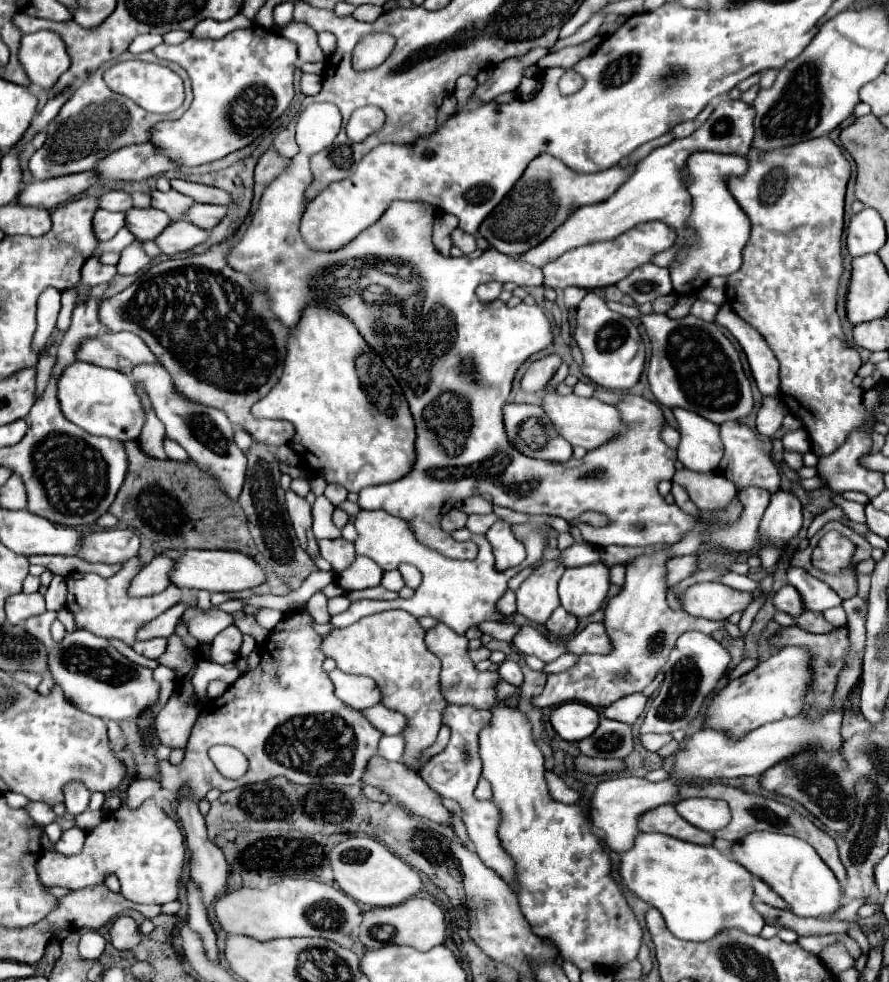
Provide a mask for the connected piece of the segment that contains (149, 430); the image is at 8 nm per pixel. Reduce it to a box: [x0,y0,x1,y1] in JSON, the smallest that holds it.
[135,383,167,459]

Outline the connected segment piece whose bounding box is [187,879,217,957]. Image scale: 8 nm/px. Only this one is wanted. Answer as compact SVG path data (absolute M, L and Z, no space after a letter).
M187 879L187 901L189 901L189 925L193 931L197 931L205 939L209 955L215 957L215 951L217 951L215 933L203 911L203 895L199 895L199 887L195 887L191 879Z

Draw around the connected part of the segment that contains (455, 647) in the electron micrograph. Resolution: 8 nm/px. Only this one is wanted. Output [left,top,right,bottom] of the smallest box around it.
[425,623,499,709]

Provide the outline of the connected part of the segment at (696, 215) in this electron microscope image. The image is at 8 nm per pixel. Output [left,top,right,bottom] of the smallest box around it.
[669,151,751,295]

